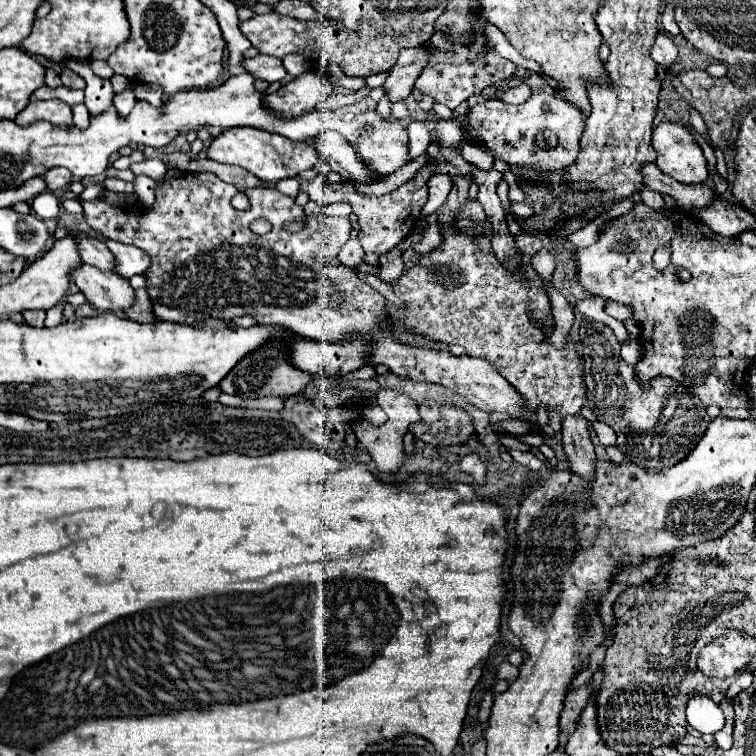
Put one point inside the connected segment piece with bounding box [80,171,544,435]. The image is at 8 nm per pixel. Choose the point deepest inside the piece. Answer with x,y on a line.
206,263

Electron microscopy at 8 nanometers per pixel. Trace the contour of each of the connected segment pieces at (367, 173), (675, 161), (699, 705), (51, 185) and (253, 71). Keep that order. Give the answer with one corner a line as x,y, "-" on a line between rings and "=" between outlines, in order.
322,131
316,137
316,151
322,159
328,161
332,171
342,175
342,179
356,181
356,183
376,181
372,169
368,169
358,159
354,147
338,131
=
660,123
652,135
652,147
658,153
656,165
664,175
680,183
702,183
708,179
704,153
682,125
=
692,697
686,709
686,717
698,733
716,733
724,727
722,709
708,697
=
54,167
54,169
44,173
44,181
46,181
48,191
60,191
60,189
66,189
70,185
72,173
64,167
=
256,55
252,59
244,59
242,67
246,73
250,73
254,79
262,79
268,83
282,81
286,77
286,69
282,65
282,59
272,55

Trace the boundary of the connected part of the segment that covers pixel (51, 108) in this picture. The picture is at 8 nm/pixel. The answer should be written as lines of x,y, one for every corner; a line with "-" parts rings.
58,99
34,101
16,117
16,123
20,123
20,125
28,125
32,121
48,121
48,123
60,125
60,127
74,125
70,105
66,105
64,101
58,101

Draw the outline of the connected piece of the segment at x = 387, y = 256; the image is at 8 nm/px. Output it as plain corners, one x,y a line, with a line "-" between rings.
396,247
392,251
380,255
380,259
378,259
378,273
376,275
382,281
392,283
392,281
396,281
400,277
400,273
404,271
404,263
402,263
400,255
402,255
402,251
396,249

